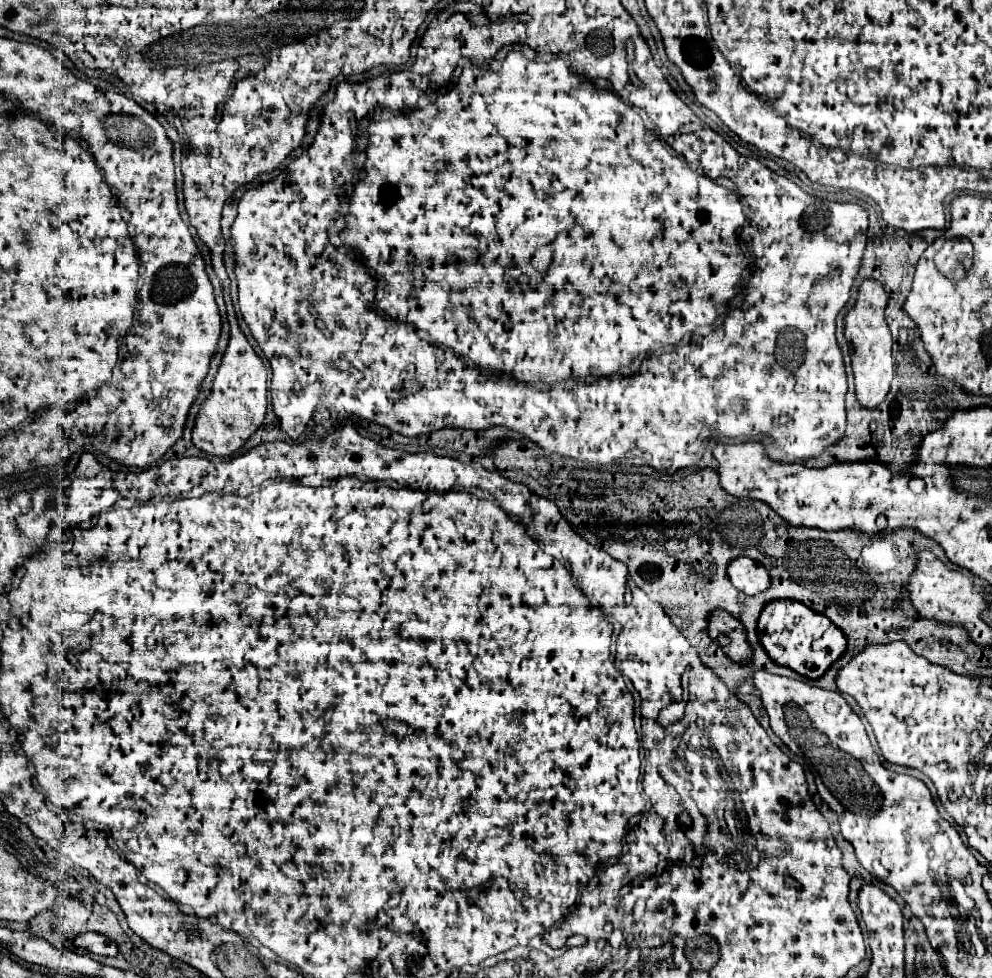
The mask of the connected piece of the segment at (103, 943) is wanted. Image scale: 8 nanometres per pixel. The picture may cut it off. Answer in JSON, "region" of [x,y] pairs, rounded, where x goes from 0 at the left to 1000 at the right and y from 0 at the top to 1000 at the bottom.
{"region":[[[99,953],[79,955],[75,959],[75,967],[89,973],[89,975],[95,975],[95,978],[117,978],[119,975],[117,965]]]}

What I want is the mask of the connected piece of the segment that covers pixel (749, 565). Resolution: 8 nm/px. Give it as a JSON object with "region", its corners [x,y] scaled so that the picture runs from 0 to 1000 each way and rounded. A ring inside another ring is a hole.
{"region":[[[742,571],[734,577],[734,589],[740,601],[746,605],[760,609],[776,601],[776,587],[774,583],[756,571]]]}

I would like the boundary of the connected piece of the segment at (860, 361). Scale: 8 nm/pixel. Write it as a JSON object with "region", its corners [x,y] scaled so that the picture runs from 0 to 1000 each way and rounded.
{"region":[[[871,286],[867,292],[863,311],[853,321],[853,346],[859,352],[859,378],[863,391],[863,409],[869,417],[879,419],[887,415],[897,399],[897,391],[901,387],[901,366],[899,366],[899,344],[895,331],[891,327],[891,315],[895,311],[895,303],[891,294],[881,286]]]}

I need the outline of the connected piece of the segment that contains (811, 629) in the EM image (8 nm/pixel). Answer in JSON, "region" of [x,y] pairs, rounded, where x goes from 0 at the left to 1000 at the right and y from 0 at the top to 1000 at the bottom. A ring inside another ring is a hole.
{"region":[[[800,613],[776,616],[764,632],[764,650],[782,679],[794,681],[817,695],[831,691],[833,685],[853,669],[853,650],[849,644],[841,640],[833,630]]]}

